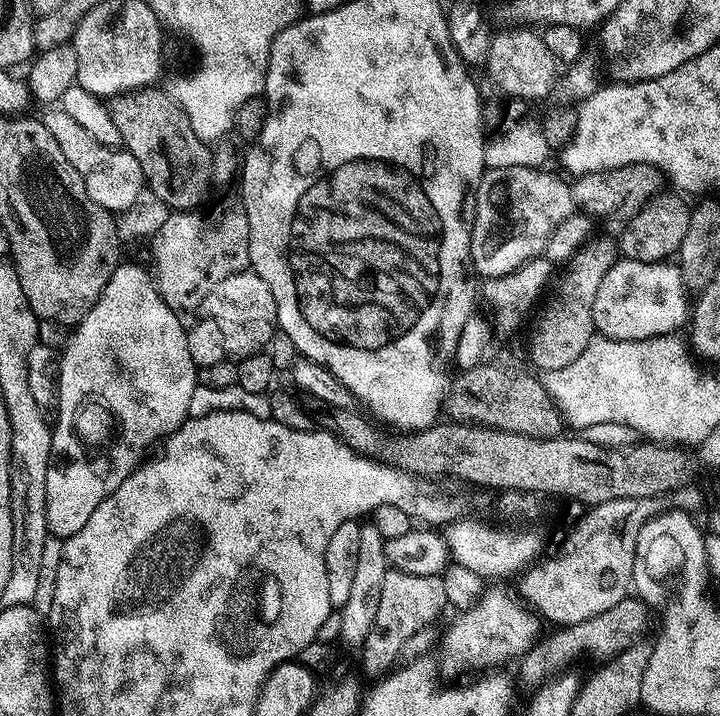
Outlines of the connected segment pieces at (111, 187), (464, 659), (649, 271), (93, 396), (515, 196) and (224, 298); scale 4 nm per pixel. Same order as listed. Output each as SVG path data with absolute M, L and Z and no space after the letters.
M52 106L47 110L49 112L42 116L46 130L50 130L54 142L58 142L66 162L78 170L78 178L82 178L82 186L86 186L86 194L90 194L92 201L113 214L133 207L139 192L146 188L138 158L134 158L134 154L123 147L98 142L98 138L93 138L83 126L78 126L78 122L74 122L74 118L70 118L70 114L60 107Z
M489 587L474 608L457 615L457 620L449 626L448 632L446 628L442 636L445 662L452 668L470 666L492 670L497 666L504 666L500 664L507 660L515 661L524 653L530 652L538 640L538 620L523 605L513 600L502 589Z
M620 258L620 261L612 262L606 270L602 284L594 297L592 308L592 320L595 331L610 339L642 340L655 336L670 336L679 333L679 328L689 323L690 298L688 302L689 285L686 277L679 267L672 262L638 262Z
M121 262L116 265L114 274L106 282L98 302L94 302L91 310L80 319L80 323L71 329L72 337L68 340L64 352L59 353L60 358L60 390L58 393L58 407L55 409L56 420L54 416L54 427L52 430L52 453L48 459L48 469L46 470L46 522L48 523L49 533L53 536L67 538L78 534L82 526L90 519L90 514L130 478L130 474L135 468L139 468L145 459L148 447L157 440L163 441L165 438L176 432L184 421L189 419L188 411L190 410L190 397L194 395L194 390L198 383L198 369L194 358L190 358L190 345L186 343L188 329L184 328L183 323L179 320L177 312L163 300L162 294L157 288L157 281L153 273L147 268L144 269L140 264L127 264Z
M514 166L508 169L489 168L480 179L476 191L476 213L470 238L470 254L472 267L481 277L505 276L518 270L526 262L544 256L544 247L556 233L561 224L577 211L576 193L570 187L567 179L559 180L552 172L546 172L543 167Z
M251 270L236 273L211 285L199 311L205 319L216 321L222 326L226 350L228 355L234 358L243 358L263 351L276 331L277 307L274 304L274 296L266 282Z

